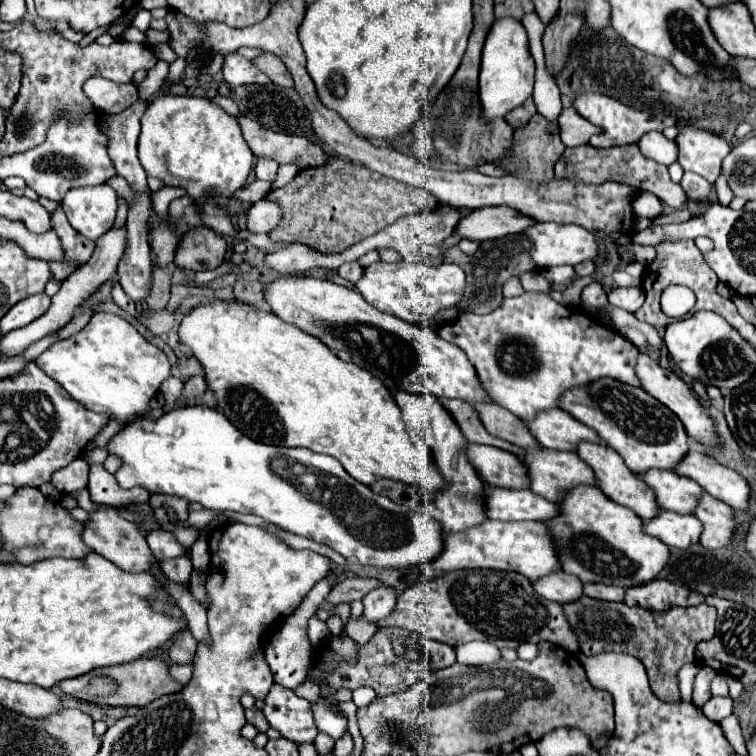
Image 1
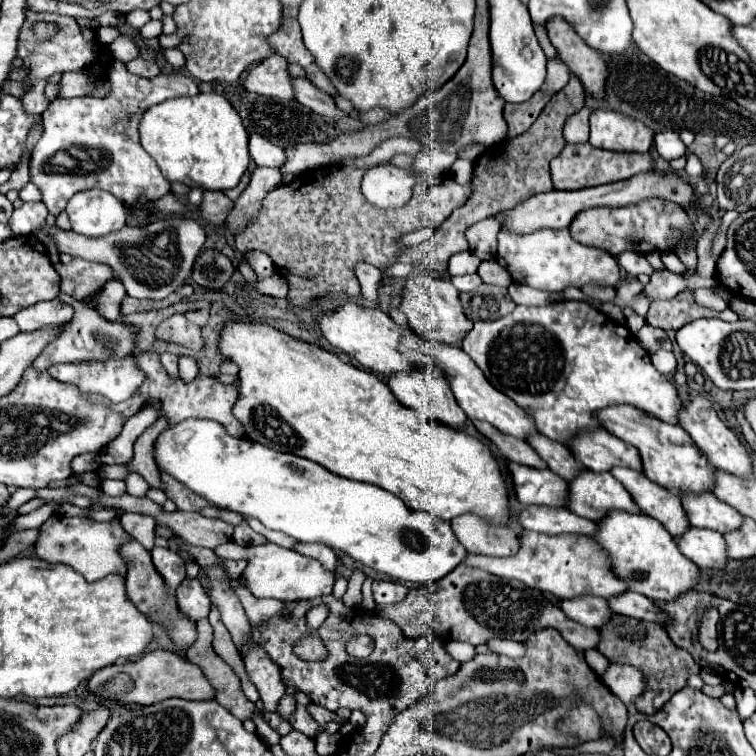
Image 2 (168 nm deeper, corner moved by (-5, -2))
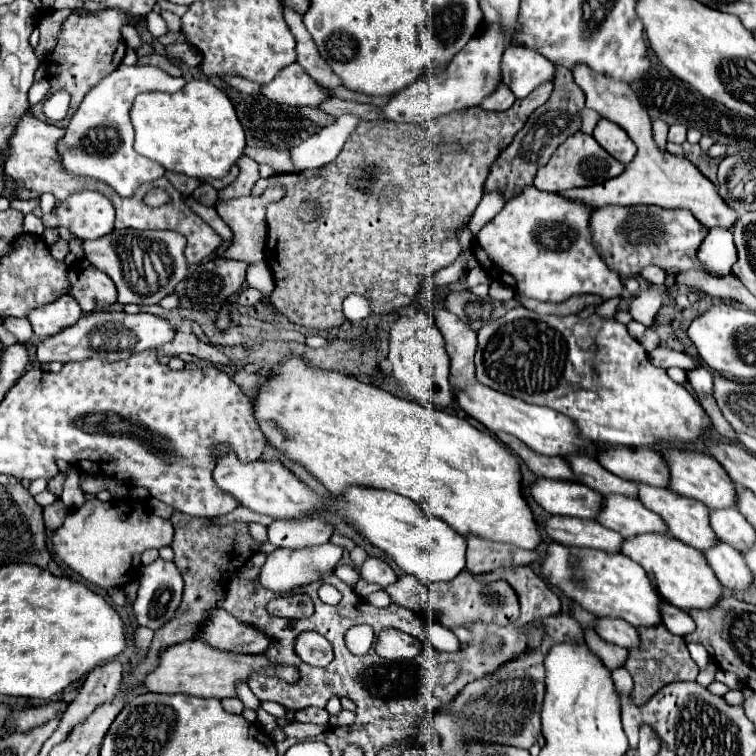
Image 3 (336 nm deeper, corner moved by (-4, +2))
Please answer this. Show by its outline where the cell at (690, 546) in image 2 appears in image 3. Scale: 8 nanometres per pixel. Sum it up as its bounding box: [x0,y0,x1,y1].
[704,543,752,593]

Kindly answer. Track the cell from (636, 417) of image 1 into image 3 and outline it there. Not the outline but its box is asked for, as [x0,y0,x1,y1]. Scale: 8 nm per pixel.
[664,449,736,509]

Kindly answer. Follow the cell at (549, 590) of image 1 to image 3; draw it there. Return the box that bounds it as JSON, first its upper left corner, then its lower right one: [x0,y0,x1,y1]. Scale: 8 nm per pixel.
[596,619,640,649]

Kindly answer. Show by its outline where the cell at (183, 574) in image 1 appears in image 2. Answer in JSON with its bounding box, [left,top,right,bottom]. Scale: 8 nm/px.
[177,577,211,621]

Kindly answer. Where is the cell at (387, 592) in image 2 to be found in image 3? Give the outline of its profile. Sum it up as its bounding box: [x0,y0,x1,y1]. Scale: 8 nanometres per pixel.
[360,557,396,587]

